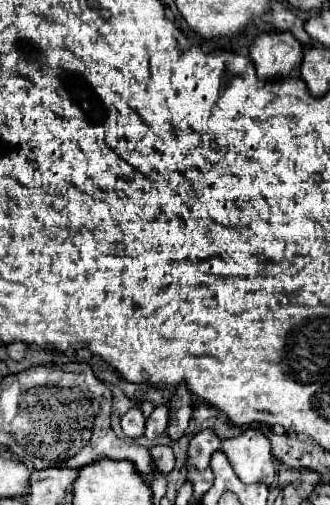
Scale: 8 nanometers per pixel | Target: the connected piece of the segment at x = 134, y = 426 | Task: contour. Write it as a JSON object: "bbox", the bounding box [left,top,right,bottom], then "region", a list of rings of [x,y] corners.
{"bbox":[122,406,144,438],"region":[[[132,406],[124,416],[122,416],[122,430],[126,438],[138,438],[144,434],[144,416],[140,406]]]}

